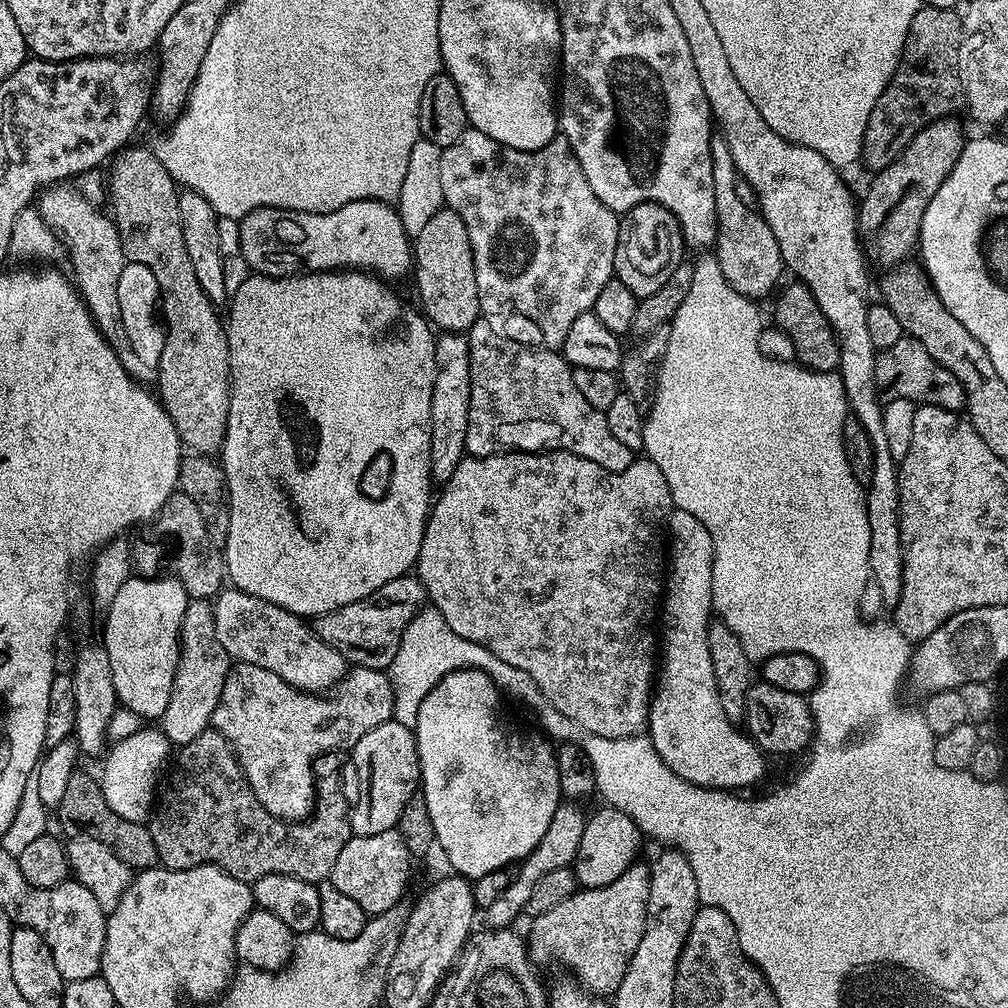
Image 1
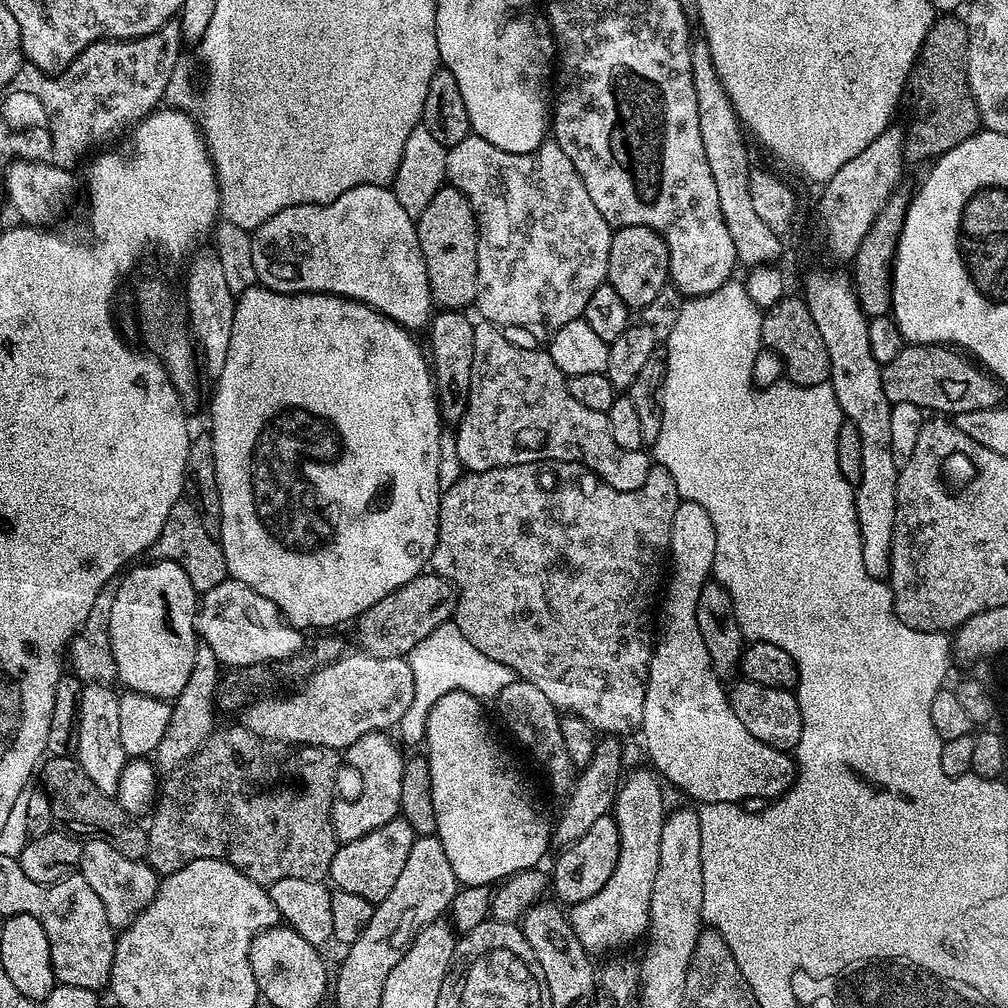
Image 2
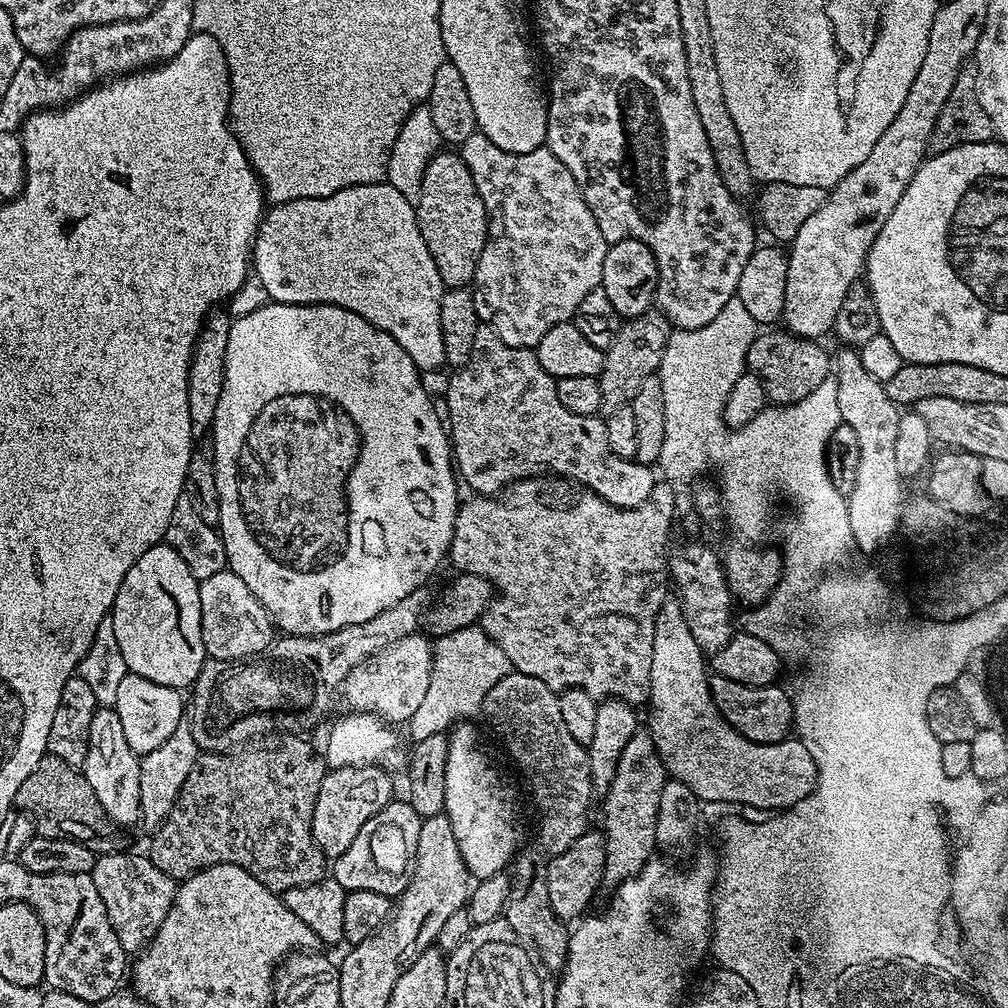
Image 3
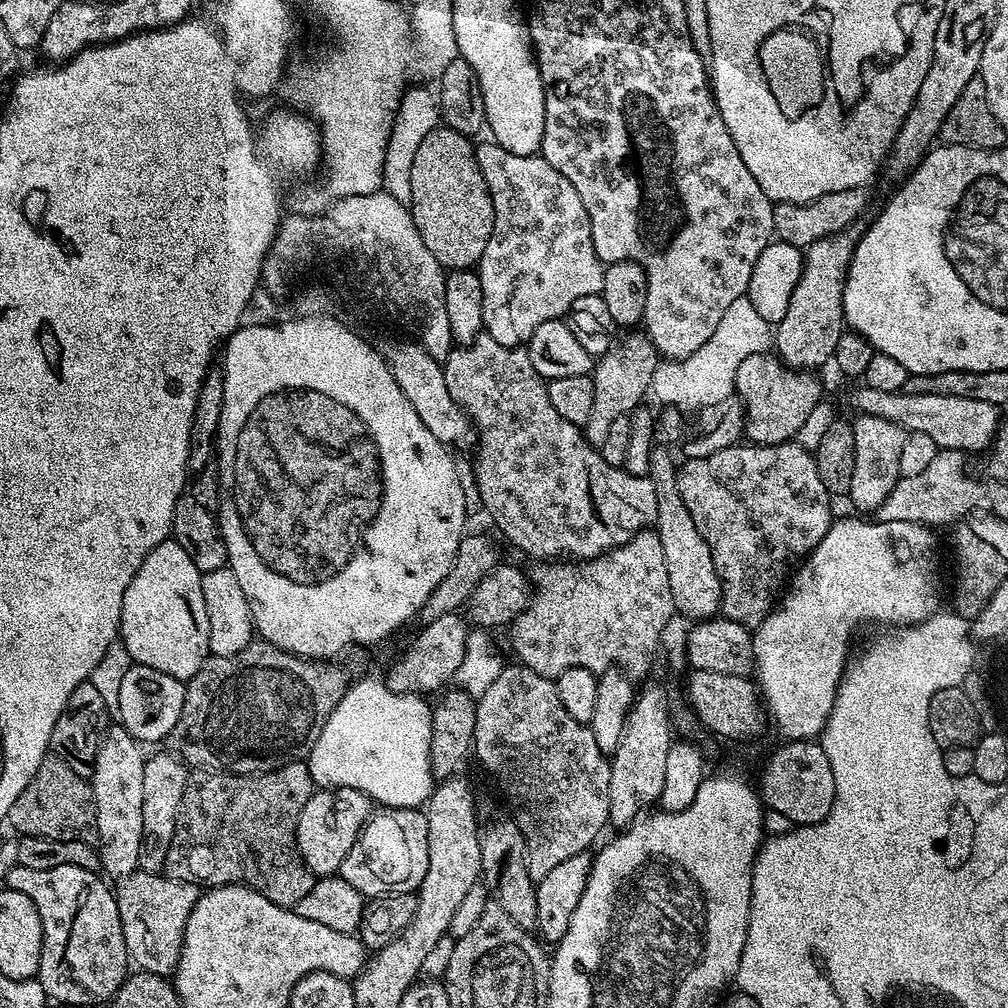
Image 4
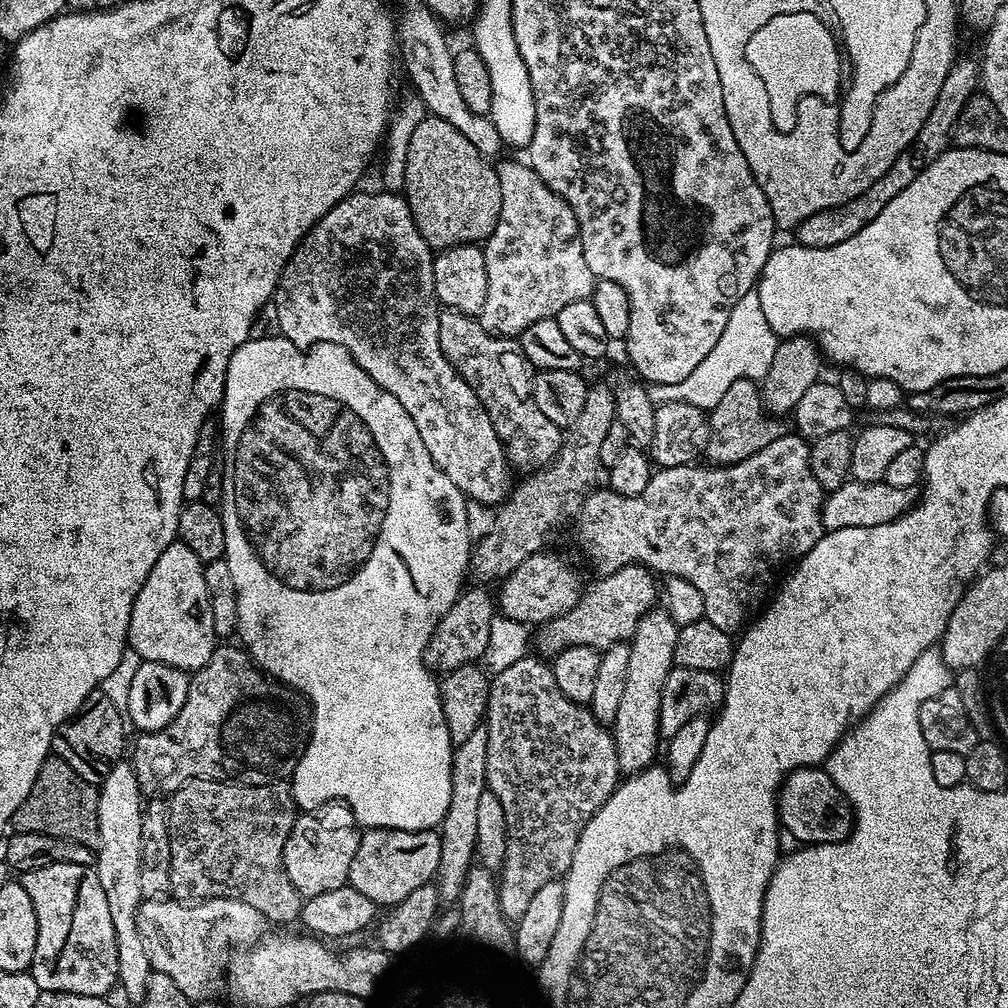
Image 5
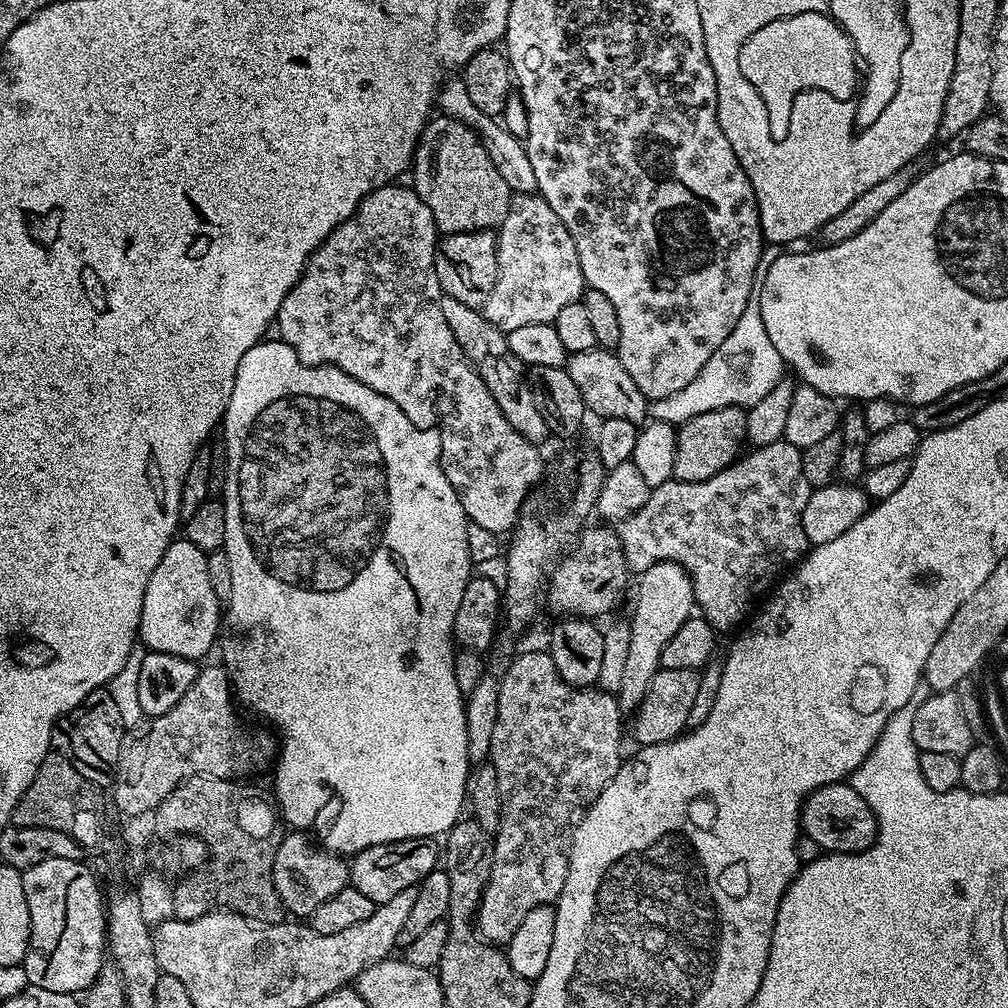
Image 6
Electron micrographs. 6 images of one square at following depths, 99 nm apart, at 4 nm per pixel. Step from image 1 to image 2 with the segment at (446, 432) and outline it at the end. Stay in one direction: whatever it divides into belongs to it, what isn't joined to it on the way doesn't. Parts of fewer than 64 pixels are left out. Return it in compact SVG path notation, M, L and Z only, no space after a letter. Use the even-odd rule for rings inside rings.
M440 310L433 315L427 329L427 351L430 353L432 378L436 386L436 402L440 405L440 419L445 425L455 426L464 417L470 390L470 370L474 370L474 320L464 310Z

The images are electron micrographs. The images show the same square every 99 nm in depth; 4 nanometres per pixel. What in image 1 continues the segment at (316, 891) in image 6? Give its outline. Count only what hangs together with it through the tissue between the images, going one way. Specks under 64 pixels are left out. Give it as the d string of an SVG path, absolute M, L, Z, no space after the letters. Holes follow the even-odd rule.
M395 718L382 722L382 726L374 726L370 734L362 734L358 742L350 749L352 764L356 767L356 776L360 779L360 797L355 797L350 808L352 818L352 835L369 836L370 834L382 834L382 830L390 830L399 825L402 818L402 810L406 810L406 802L417 795L420 784L420 759L418 758L418 746L416 745L415 731Z

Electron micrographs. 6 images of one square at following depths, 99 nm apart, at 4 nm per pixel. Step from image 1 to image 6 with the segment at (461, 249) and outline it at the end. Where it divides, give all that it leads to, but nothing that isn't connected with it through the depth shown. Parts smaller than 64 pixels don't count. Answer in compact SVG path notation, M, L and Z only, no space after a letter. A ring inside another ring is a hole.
M436 114L424 125L420 141L416 144L416 152L412 155L411 176L411 188L418 194L418 198L422 198L422 202L426 202L426 206L430 206L430 214L434 214L434 222L441 233L496 230L508 217L513 189L509 188L506 178L498 174L498 166L494 166L494 162L490 160L490 154L480 140L480 135L453 116Z

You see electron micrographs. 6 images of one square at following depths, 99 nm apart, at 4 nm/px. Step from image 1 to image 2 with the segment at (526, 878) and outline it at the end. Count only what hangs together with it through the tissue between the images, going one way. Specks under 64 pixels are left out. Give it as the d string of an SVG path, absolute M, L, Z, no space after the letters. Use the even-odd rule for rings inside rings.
M616 738L597 739L594 758L586 767L579 769L576 783L572 786L572 791L568 793L563 801L564 809L560 812L560 817L555 817L552 830L552 839L560 846L567 846L578 842L586 830L590 830L597 818L609 815L613 804L616 802L616 792L620 788L622 771L620 772L620 744Z

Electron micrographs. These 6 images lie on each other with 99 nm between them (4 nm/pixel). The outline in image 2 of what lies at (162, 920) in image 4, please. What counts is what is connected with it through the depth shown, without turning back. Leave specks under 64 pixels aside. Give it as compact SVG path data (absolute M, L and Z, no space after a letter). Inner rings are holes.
M88 838L83 841L83 845L79 875L90 882L90 890L102 898L102 906L106 906L106 918L113 929L123 930L136 920L140 911L150 906L158 887L158 873L144 860L131 860L118 854L110 842Z

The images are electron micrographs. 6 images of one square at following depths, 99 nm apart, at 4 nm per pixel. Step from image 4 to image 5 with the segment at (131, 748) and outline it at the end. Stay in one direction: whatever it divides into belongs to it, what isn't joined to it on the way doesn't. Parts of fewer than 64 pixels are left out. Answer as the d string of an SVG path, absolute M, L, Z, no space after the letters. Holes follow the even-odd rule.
M117 762L105 774L98 791L98 826L100 827L100 846L96 852L94 865L98 882L106 890L106 902L110 905L110 918L114 922L114 932L118 942L118 984L130 999L143 1001L148 977L154 969L148 961L146 946L142 946L142 936L138 934L136 915L140 909L142 889L140 887L140 863L142 848L142 826L145 805L140 804L142 785L136 777L131 763Z

